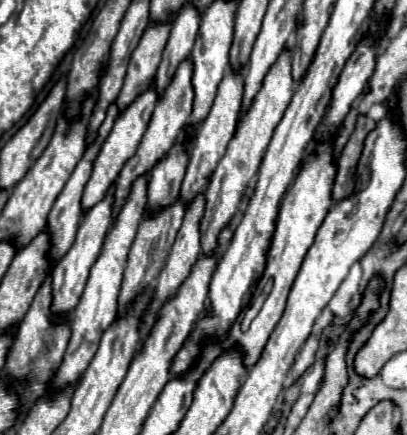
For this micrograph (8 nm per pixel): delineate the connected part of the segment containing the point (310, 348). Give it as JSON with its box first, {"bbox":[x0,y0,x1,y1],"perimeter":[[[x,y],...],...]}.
{"bbox":[290,335,318,381],"perimeter":[[[310,335],[310,337],[306,339],[306,343],[304,343],[300,355],[298,355],[298,359],[296,359],[294,365],[292,365],[290,375],[292,375],[294,381],[298,381],[300,375],[302,375],[302,373],[312,365],[314,355],[316,355],[316,349],[318,349],[318,337],[316,337],[316,335]]]}

